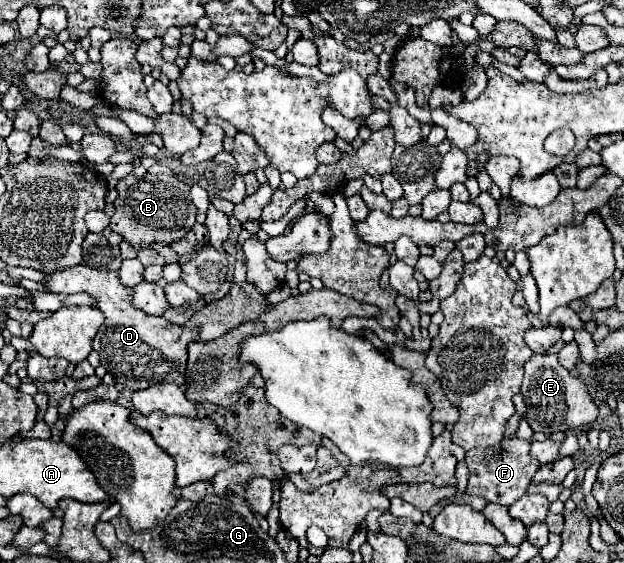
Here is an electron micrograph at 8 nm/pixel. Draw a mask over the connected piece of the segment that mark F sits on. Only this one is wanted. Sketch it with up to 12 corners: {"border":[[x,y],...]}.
{"border":[[529,442],[469,450],[465,492],[505,506],[525,494],[539,462]]}

